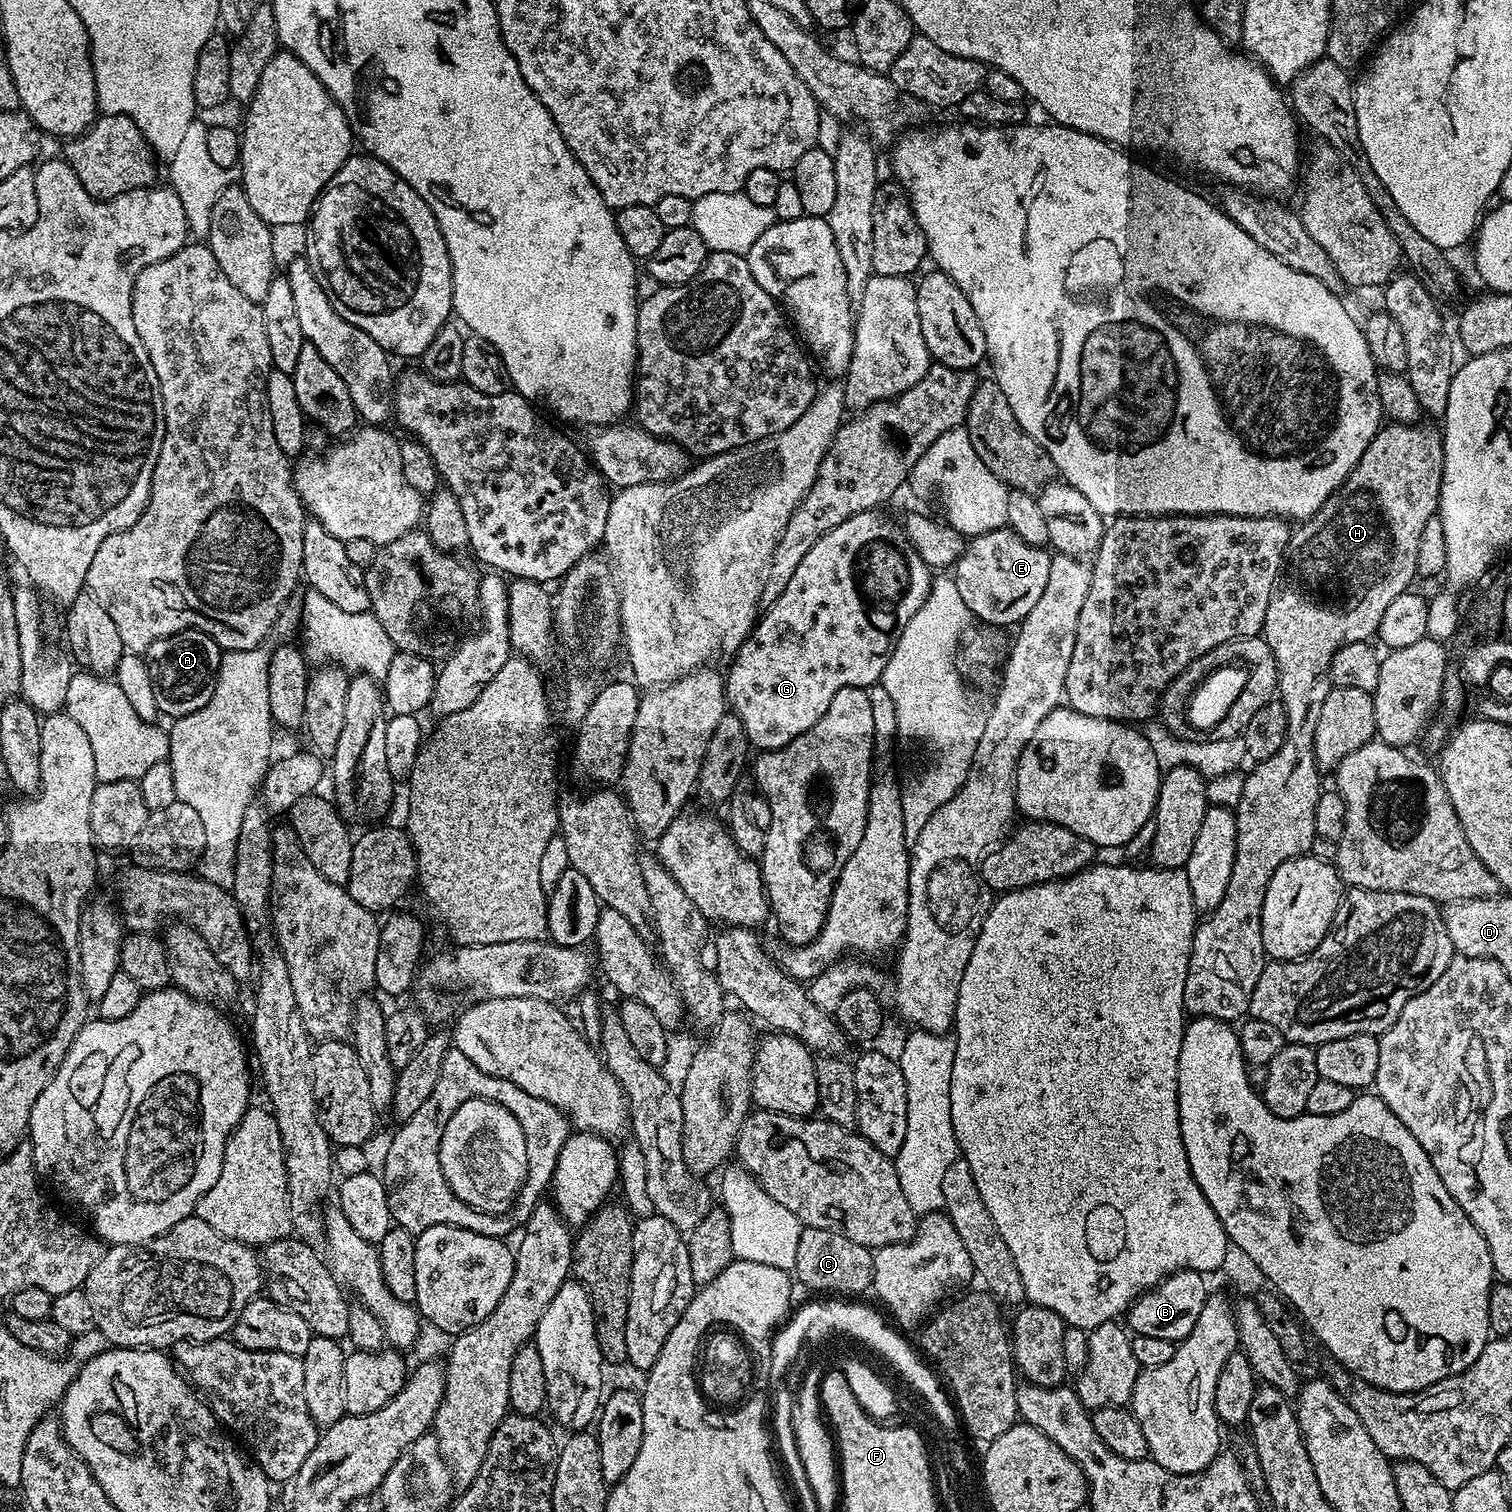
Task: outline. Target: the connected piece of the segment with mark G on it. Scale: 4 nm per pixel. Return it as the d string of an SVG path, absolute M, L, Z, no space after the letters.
M873 510L854 514L841 525L818 538L818 542L815 542L814 546L806 551L806 556L802 558L797 570L791 575L786 590L782 590L782 594L773 604L767 605L765 612L768 613L765 616L763 613L757 619L752 635L745 638L744 645L736 651L735 656L731 657L732 669L726 672L726 704L733 714L742 718L746 738L753 749L773 752L775 748L781 748L794 742L794 738L798 738L798 734L806 734L806 730L810 730L810 726L814 726L814 722L818 722L818 718L822 718L822 714L826 714L826 709L829 708L838 689L854 686L867 690L877 683L880 675L886 670L888 656L892 653L892 648L902 634L906 622L910 622L910 618L914 618L914 614L918 614L922 602L926 602L926 598L934 591L933 569L929 568L928 563L921 558L918 550L914 550L903 527L897 521L895 524L890 517L883 516L882 512Z

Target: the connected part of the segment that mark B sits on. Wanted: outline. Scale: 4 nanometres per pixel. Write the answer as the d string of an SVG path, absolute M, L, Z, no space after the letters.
M1176 1272L1161 1284L1142 1293L1126 1313L1127 1327L1137 1336L1166 1338L1177 1342L1185 1340L1194 1330L1202 1314L1202 1306L1208 1300L1210 1289L1204 1285L1205 1277L1199 1272Z

